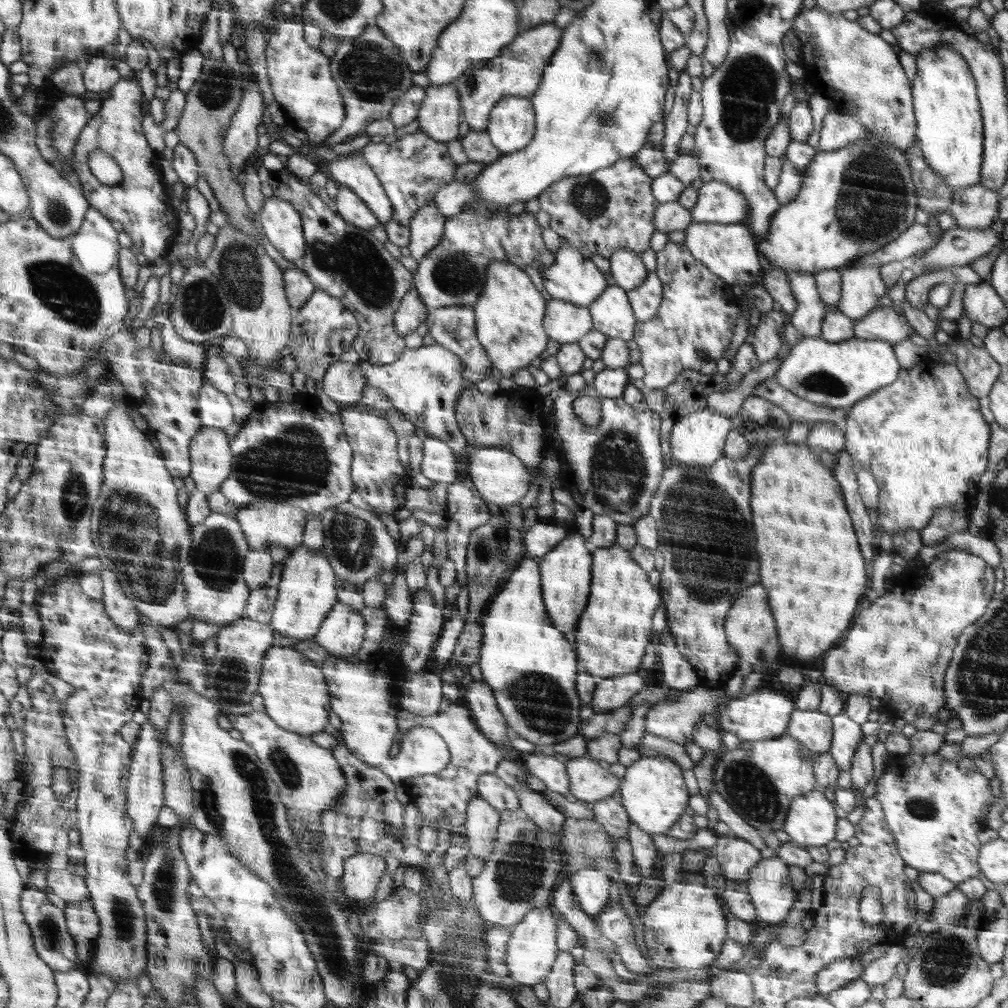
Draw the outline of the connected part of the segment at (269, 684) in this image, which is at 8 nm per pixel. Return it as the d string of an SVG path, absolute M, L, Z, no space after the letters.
M276 644L264 655L262 678L258 693L262 696L265 712L280 727L304 736L324 730L330 716L330 696L322 670L300 651Z

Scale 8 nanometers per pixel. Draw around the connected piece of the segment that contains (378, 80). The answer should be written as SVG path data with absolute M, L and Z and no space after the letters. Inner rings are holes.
M376 26L368 27L362 35L355 38L340 38L339 46L330 57L330 69L336 87L345 103L347 116L324 143L341 144L364 134L368 124L386 119L391 115L395 103L414 85L412 72L400 58L399 48Z

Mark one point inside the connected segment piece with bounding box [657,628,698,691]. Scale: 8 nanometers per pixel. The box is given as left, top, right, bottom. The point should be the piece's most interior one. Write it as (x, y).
(678, 673)

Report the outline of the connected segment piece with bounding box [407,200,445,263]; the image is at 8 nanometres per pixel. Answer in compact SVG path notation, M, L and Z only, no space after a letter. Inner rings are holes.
M433 200L411 222L411 242L407 244L412 260L420 262L443 240L445 220L436 211Z

